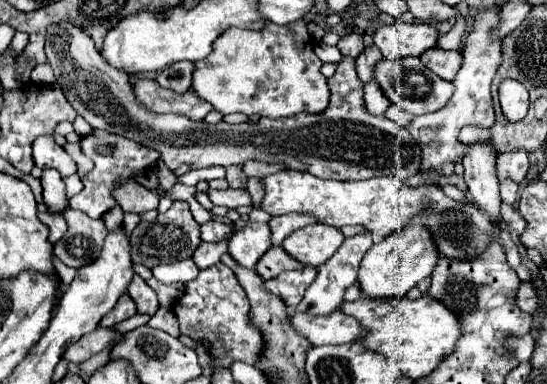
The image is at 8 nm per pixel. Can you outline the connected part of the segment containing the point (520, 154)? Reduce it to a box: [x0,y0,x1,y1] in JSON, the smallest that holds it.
[496,151,528,183]

